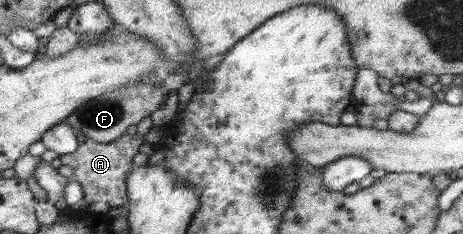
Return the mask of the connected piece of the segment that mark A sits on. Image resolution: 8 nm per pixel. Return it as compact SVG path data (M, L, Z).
M142 130L135 134L124 133L118 140L106 144L98 144L90 138L78 145L72 154L59 155L61 164L70 166L72 173L68 180L76 182L82 190L83 201L86 203L104 202L111 208L127 204L126 172L132 168L132 156L138 152L138 146L144 143Z

